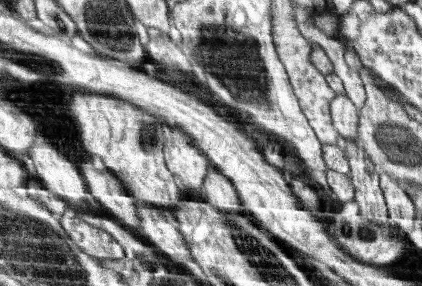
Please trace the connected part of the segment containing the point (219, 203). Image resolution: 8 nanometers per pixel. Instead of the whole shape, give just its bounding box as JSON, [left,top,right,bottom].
[201,167,243,214]

